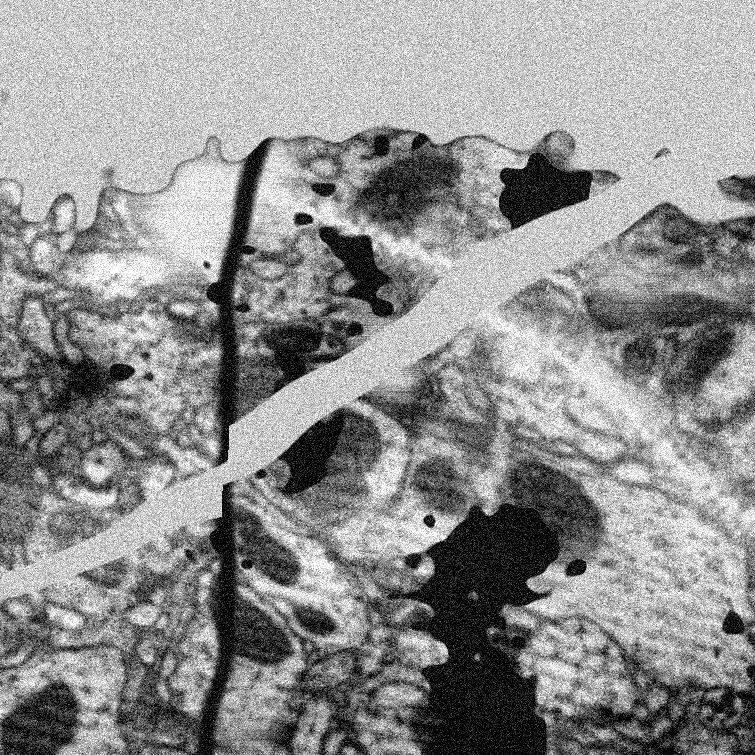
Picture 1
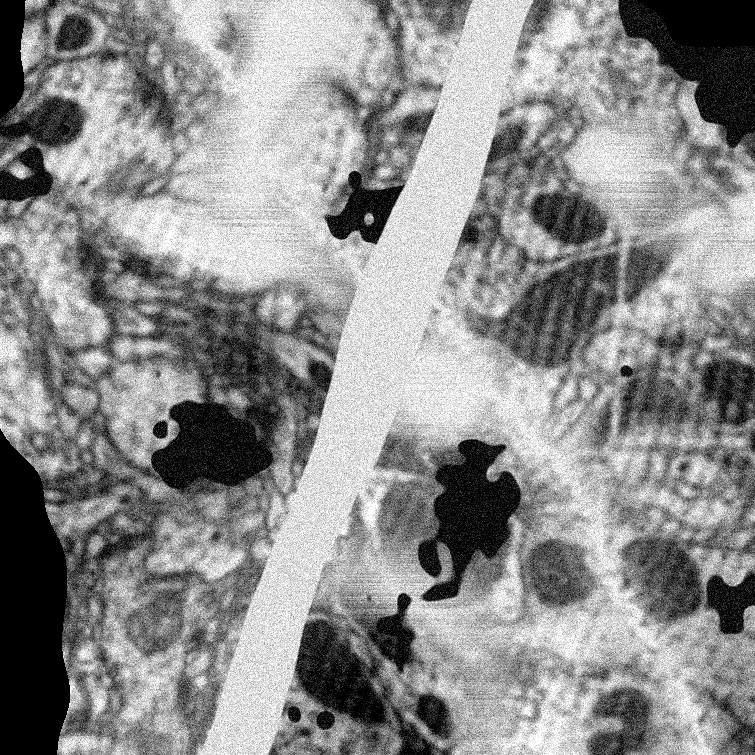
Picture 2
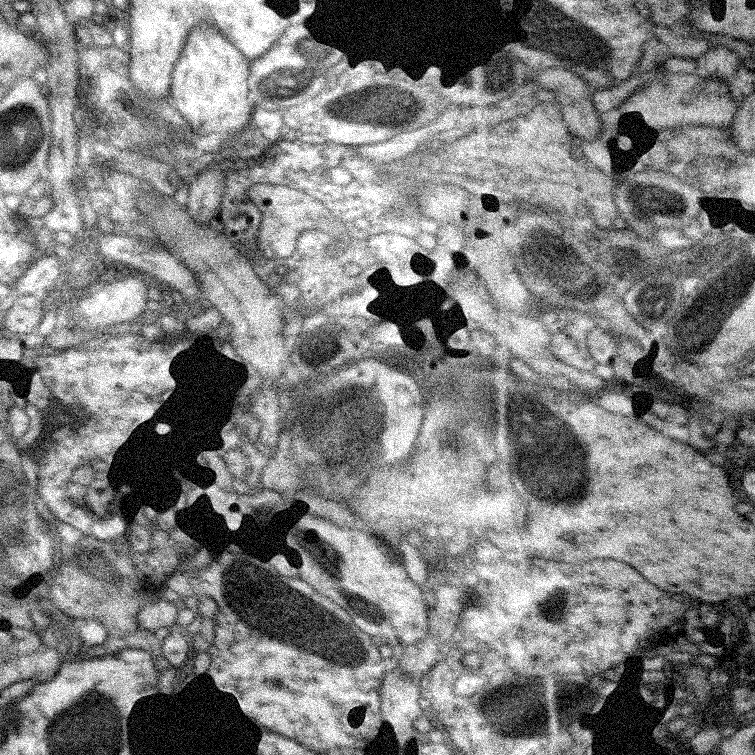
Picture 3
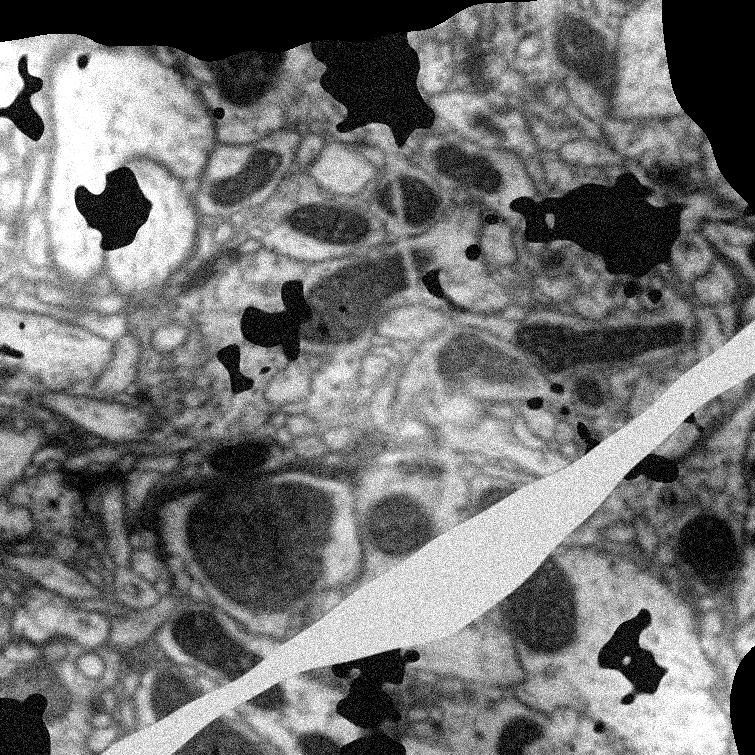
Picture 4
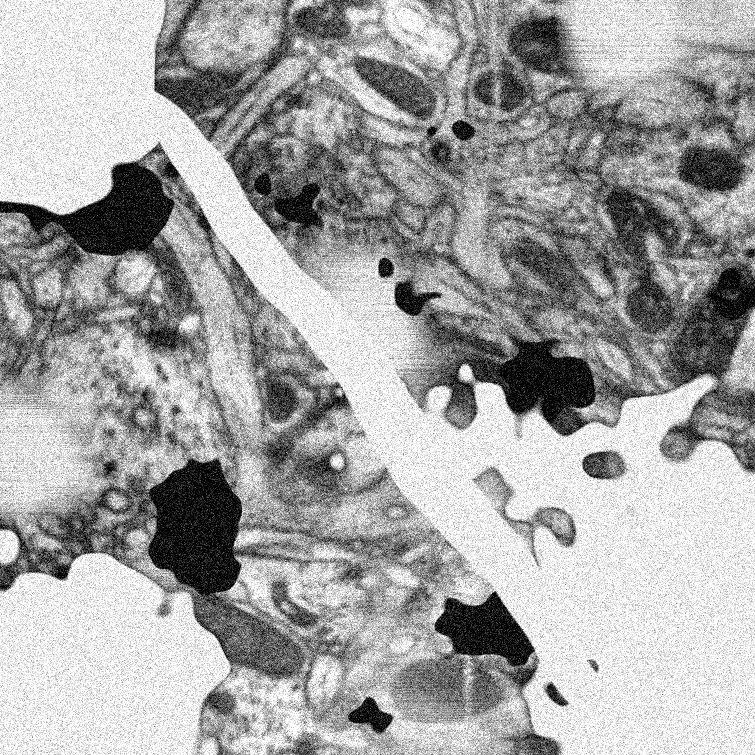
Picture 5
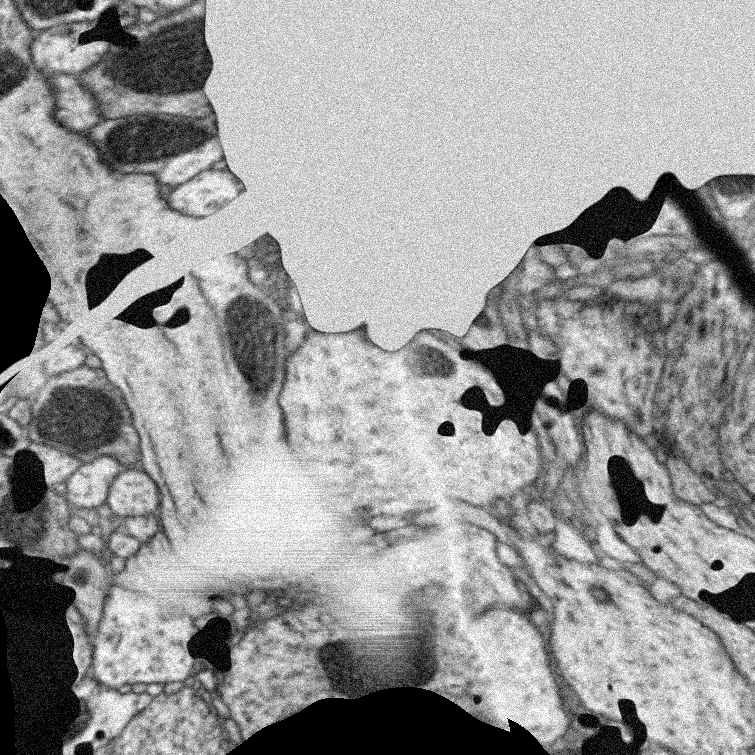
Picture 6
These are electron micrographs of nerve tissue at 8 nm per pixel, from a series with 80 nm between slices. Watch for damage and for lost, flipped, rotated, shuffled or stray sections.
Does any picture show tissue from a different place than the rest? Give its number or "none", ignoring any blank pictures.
6

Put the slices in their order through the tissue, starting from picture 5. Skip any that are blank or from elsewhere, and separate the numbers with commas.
5, 3, 1, 4, 2

